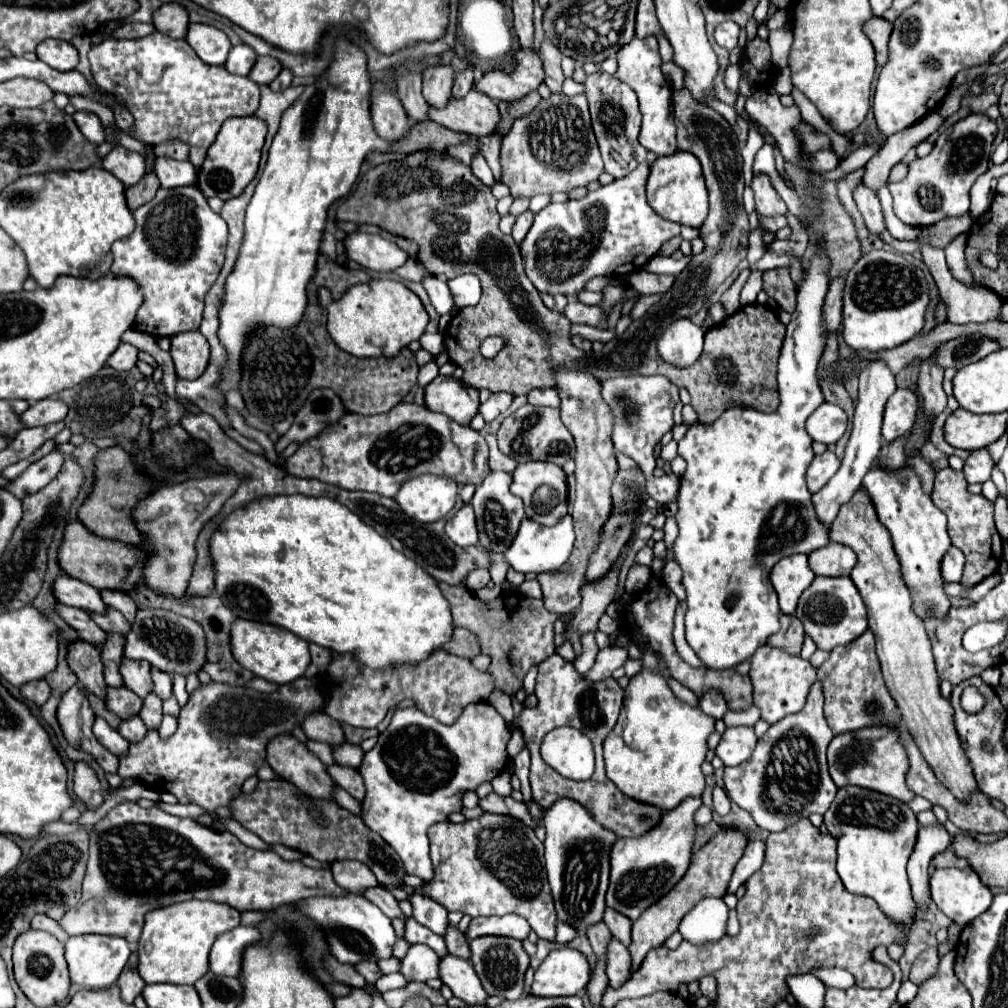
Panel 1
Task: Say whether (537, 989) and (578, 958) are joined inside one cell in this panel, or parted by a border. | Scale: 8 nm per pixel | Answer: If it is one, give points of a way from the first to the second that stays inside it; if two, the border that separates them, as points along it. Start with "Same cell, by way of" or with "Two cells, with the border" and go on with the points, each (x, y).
Same cell, by way of (539, 991), (560, 978)

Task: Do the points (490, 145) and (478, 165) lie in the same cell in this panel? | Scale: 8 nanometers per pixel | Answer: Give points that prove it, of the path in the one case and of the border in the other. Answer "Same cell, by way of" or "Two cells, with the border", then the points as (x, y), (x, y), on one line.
Two cells, with the border (482, 155), (486, 159), (488, 166), (491, 168), (496, 181)

